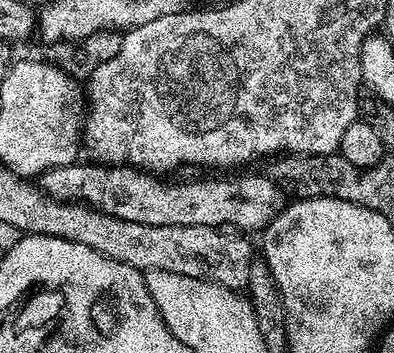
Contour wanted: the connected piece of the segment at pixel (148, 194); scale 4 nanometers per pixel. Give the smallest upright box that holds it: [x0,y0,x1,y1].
[38,163,286,231]

